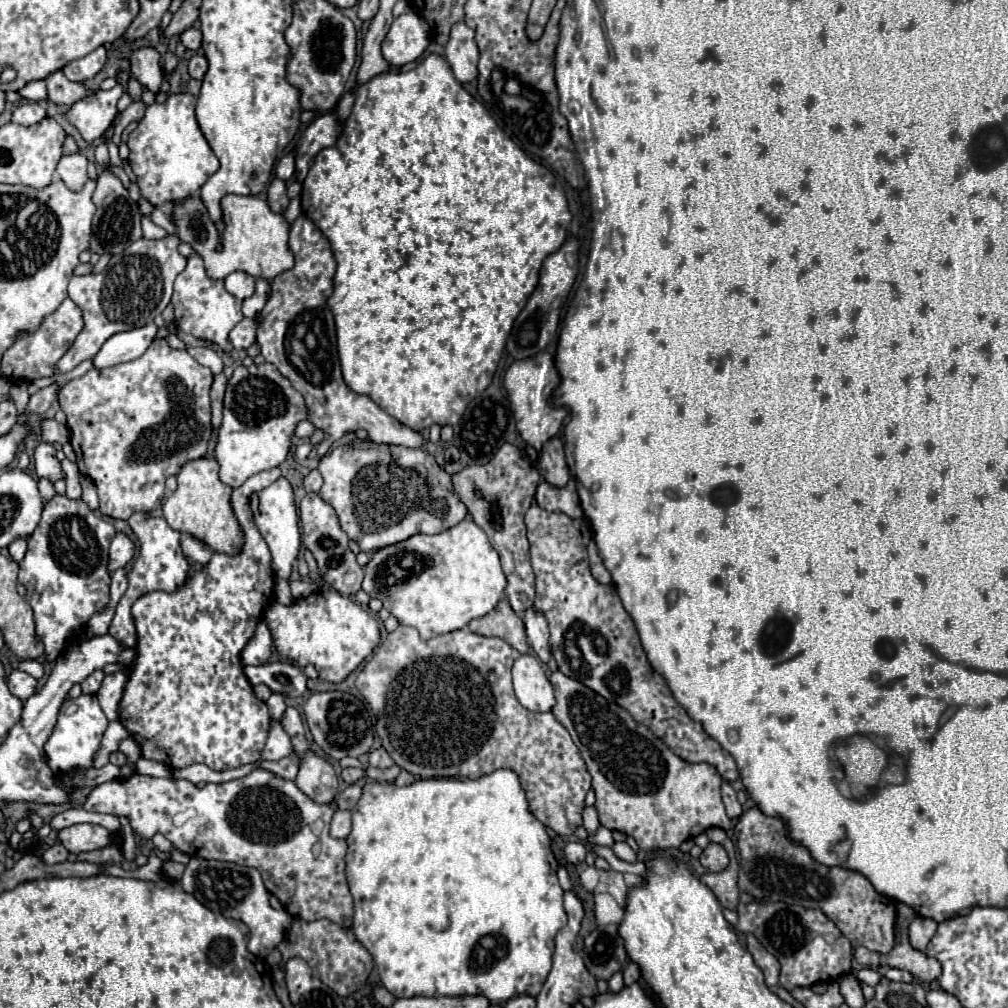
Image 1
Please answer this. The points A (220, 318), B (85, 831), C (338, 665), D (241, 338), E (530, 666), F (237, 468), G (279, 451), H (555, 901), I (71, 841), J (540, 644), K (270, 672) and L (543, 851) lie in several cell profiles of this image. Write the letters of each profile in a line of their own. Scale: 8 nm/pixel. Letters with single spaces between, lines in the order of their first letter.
A
B I
C
D
E
F G
H L
J
K

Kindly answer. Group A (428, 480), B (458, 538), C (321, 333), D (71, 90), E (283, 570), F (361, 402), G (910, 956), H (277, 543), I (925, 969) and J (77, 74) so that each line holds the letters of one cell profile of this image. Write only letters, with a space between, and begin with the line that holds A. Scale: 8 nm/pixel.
A
B
C F
D
E H
G I
J

